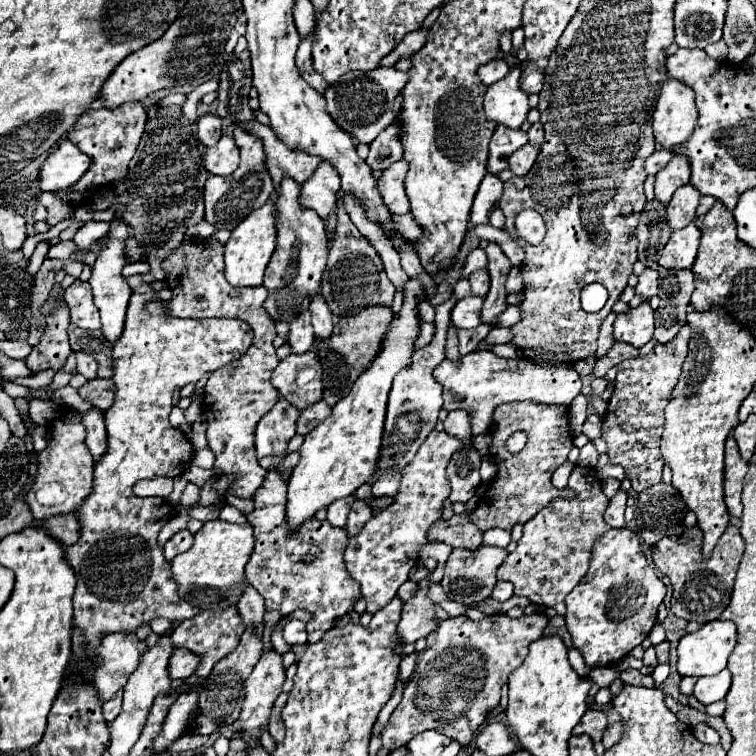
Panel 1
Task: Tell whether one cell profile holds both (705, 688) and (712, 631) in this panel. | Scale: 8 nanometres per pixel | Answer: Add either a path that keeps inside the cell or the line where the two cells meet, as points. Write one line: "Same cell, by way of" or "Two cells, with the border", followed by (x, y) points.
Two cells, with the border (698, 679), (703, 676), (707, 677), (712, 676), (713, 674), (718, 674), (719, 672), (721, 672), (721, 670), (724, 670), (727, 667)

